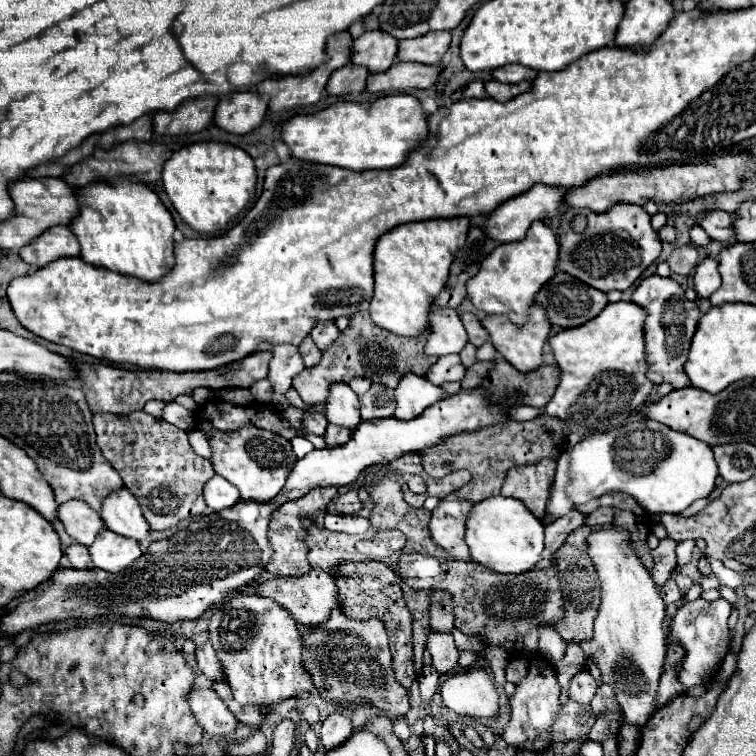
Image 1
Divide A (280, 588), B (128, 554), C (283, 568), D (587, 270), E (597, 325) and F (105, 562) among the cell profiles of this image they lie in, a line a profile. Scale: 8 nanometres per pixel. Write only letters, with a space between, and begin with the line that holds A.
A
B F
C
D
E

